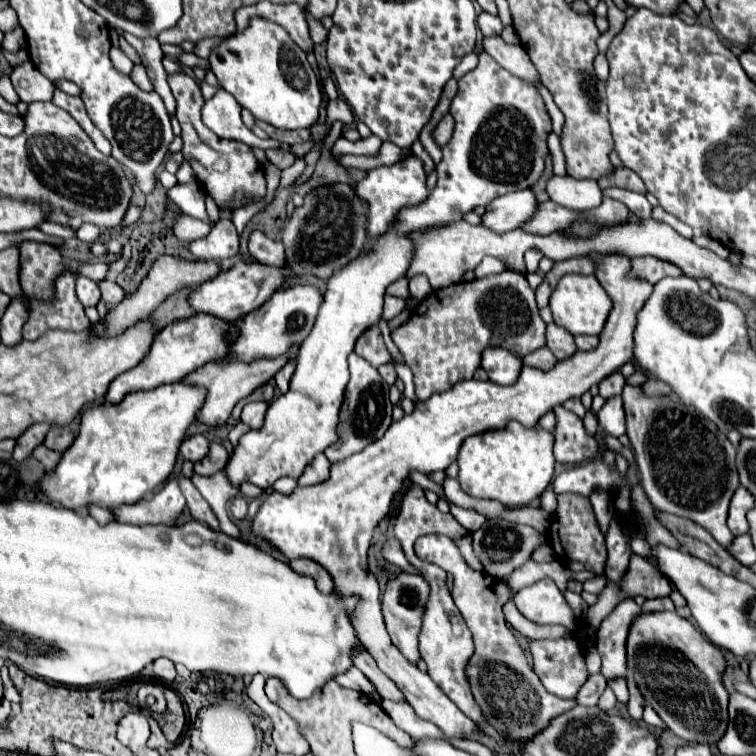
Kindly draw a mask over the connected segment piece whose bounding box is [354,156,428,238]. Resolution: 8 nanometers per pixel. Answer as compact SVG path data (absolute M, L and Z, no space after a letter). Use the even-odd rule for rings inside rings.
M410 156L408 160L396 162L392 166L380 166L380 168L370 170L366 174L366 178L356 184L354 190L356 190L358 198L368 204L368 226L366 226L368 238L386 234L386 230L390 230L390 226L394 224L394 218L400 214L402 208L416 206L416 204L424 202L424 198L428 196L426 174L424 174L422 162L414 156Z

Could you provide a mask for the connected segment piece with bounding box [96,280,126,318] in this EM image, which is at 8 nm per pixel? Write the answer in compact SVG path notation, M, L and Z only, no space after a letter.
M102 280L100 282L100 292L102 292L102 298L100 298L100 302L98 302L96 308L98 308L100 316L104 318L106 312L110 308L114 308L126 296L126 292L116 282L112 282L112 280Z

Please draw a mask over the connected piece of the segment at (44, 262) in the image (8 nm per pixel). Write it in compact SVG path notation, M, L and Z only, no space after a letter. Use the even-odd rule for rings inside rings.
M24 240L19 254L19 281L24 294L32 300L51 300L54 282L64 272L64 262L66 260L56 246Z

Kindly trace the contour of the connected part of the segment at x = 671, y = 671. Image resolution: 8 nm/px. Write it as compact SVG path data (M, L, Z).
M668 610L642 612L630 626L626 656L644 700L676 736L706 744L716 744L724 736L728 726L728 692L720 682L724 656L686 618Z

